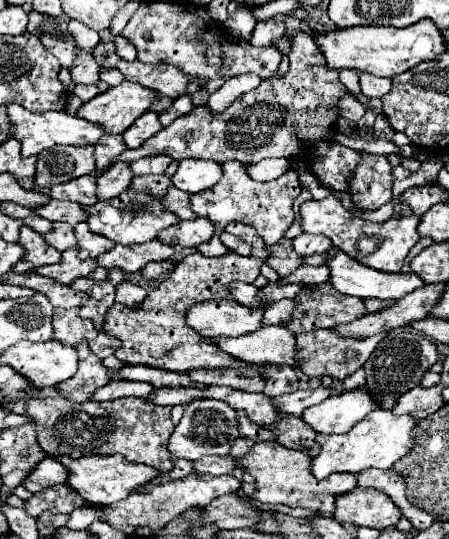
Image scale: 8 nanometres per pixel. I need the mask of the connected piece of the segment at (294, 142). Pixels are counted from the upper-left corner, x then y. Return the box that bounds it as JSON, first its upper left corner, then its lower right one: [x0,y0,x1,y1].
[119,31,361,191]

